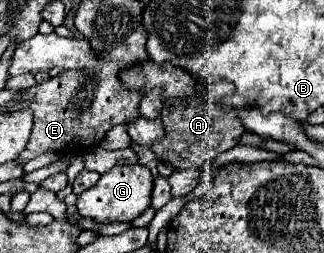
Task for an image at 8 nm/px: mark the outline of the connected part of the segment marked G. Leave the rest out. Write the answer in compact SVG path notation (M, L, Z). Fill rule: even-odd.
M136 163L136 165L120 165L110 171L106 171L100 181L78 195L76 207L82 217L90 217L100 223L112 223L112 221L132 221L138 215L142 215L150 207L152 197L152 173L148 167Z

